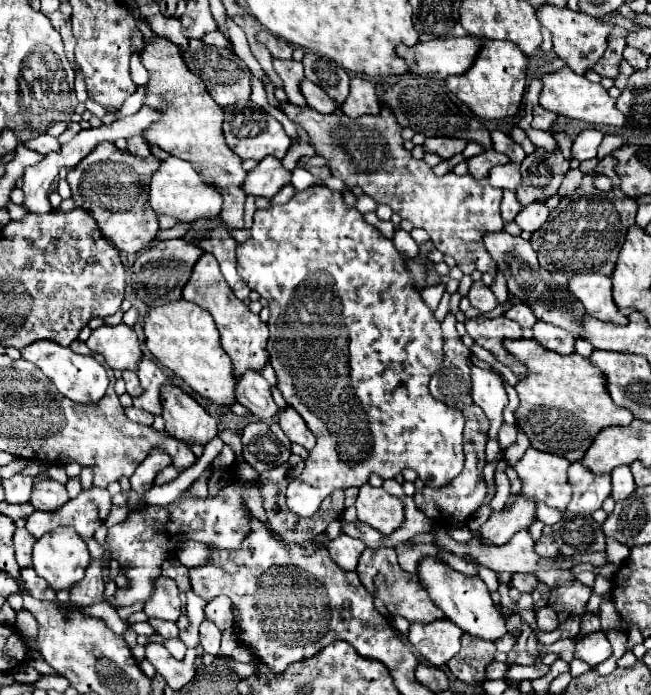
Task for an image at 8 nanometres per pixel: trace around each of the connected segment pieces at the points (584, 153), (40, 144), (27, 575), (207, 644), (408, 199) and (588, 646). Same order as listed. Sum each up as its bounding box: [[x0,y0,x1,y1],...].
[[572,129,604,161],[26,135,60,155],[20,567,56,601],[200,621,222,655],[280,103,520,275],[574,631,612,667]]

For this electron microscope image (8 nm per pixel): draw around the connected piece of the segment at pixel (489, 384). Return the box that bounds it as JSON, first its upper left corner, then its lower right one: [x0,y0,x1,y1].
[468,357,508,437]

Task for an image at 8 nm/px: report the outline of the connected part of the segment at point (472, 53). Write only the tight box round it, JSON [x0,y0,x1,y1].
[396,35,484,81]

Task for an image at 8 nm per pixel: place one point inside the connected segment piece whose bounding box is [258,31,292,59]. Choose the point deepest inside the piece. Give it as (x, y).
(278, 48)

